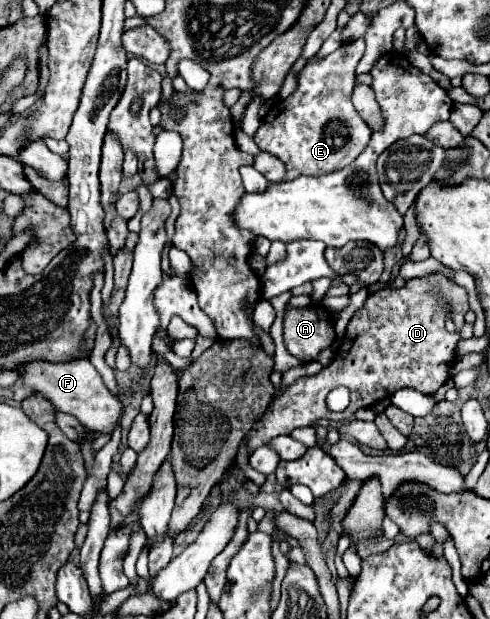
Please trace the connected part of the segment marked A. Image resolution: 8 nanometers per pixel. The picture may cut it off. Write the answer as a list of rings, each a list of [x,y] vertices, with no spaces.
[[[308,305],[286,309],[284,343],[290,355],[302,363],[318,361],[318,355],[334,341],[334,315],[326,307]]]

